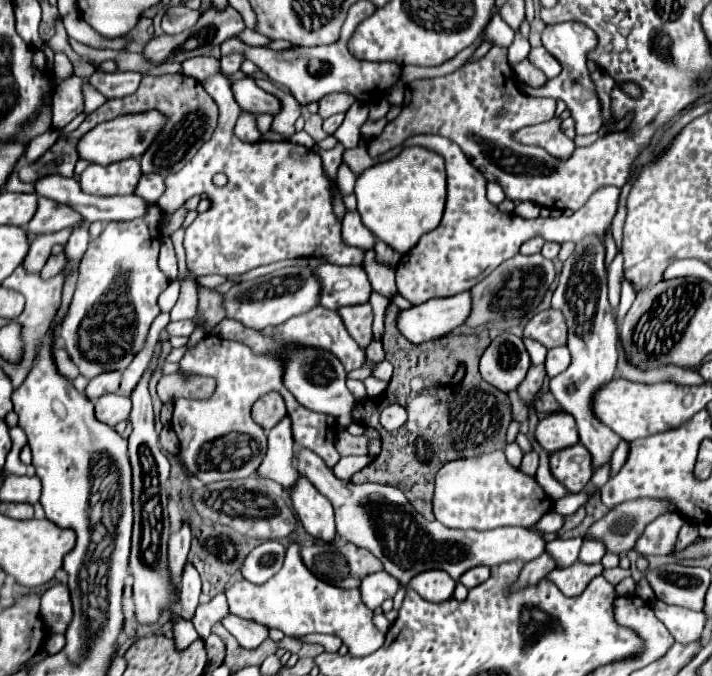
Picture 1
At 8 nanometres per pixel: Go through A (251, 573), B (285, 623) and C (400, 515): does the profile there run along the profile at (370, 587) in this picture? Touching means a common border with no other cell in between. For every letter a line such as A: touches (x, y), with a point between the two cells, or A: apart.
A: apart
B: touches (363, 601)
C: touches (394, 577)

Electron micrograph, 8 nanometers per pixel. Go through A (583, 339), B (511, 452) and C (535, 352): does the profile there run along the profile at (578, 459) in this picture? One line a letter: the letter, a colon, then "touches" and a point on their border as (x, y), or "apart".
A: touches (589, 452)
B: apart
C: apart

